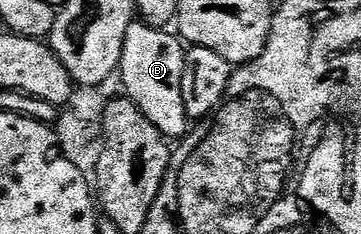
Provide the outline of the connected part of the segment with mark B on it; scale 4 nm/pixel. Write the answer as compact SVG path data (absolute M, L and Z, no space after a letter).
M142 22L131 24L125 34L125 46L121 50L121 62L117 72L121 77L121 88L126 99L138 106L141 114L145 114L145 118L159 133L168 138L182 138L189 131L185 98L181 98L185 44L178 35L170 36L169 33L170 31L154 28L151 24Z

